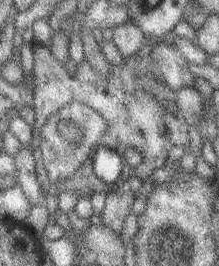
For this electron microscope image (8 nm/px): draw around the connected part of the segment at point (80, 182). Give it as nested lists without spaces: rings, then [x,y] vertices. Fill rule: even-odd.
[[[36,44],[32,45],[32,73],[33,81],[33,113],[34,121],[31,126],[32,140],[30,146],[32,148],[32,156],[34,159],[34,173],[39,182],[43,196],[57,195],[62,191],[77,192],[81,195],[91,195],[93,192],[105,192],[113,189],[124,188],[130,177],[137,177],[143,181],[155,169],[163,168],[163,163],[167,158],[165,151],[171,147],[180,147],[188,151],[188,135],[187,130],[194,126],[196,119],[203,104],[201,104],[201,95],[196,89],[188,86],[179,90],[171,90],[163,87],[155,80],[152,73],[143,77],[136,77],[134,69],[138,64],[138,55],[123,58],[121,64],[110,65],[110,74],[108,79],[100,77],[98,73],[92,70],[92,67],[84,60],[77,61],[76,70],[72,77],[67,74],[63,64],[58,62],[49,48]],[[77,102],[85,104],[87,107],[96,111],[106,123],[103,135],[96,141],[96,147],[106,147],[116,152],[123,159],[123,167],[121,174],[116,182],[111,184],[103,183],[91,173],[91,159],[87,159],[75,172],[69,177],[61,179],[57,182],[49,182],[46,172],[42,167],[42,159],[39,153],[40,129],[46,119],[59,108]],[[127,147],[133,147],[139,151],[141,163],[131,168],[123,157],[123,152]]]

